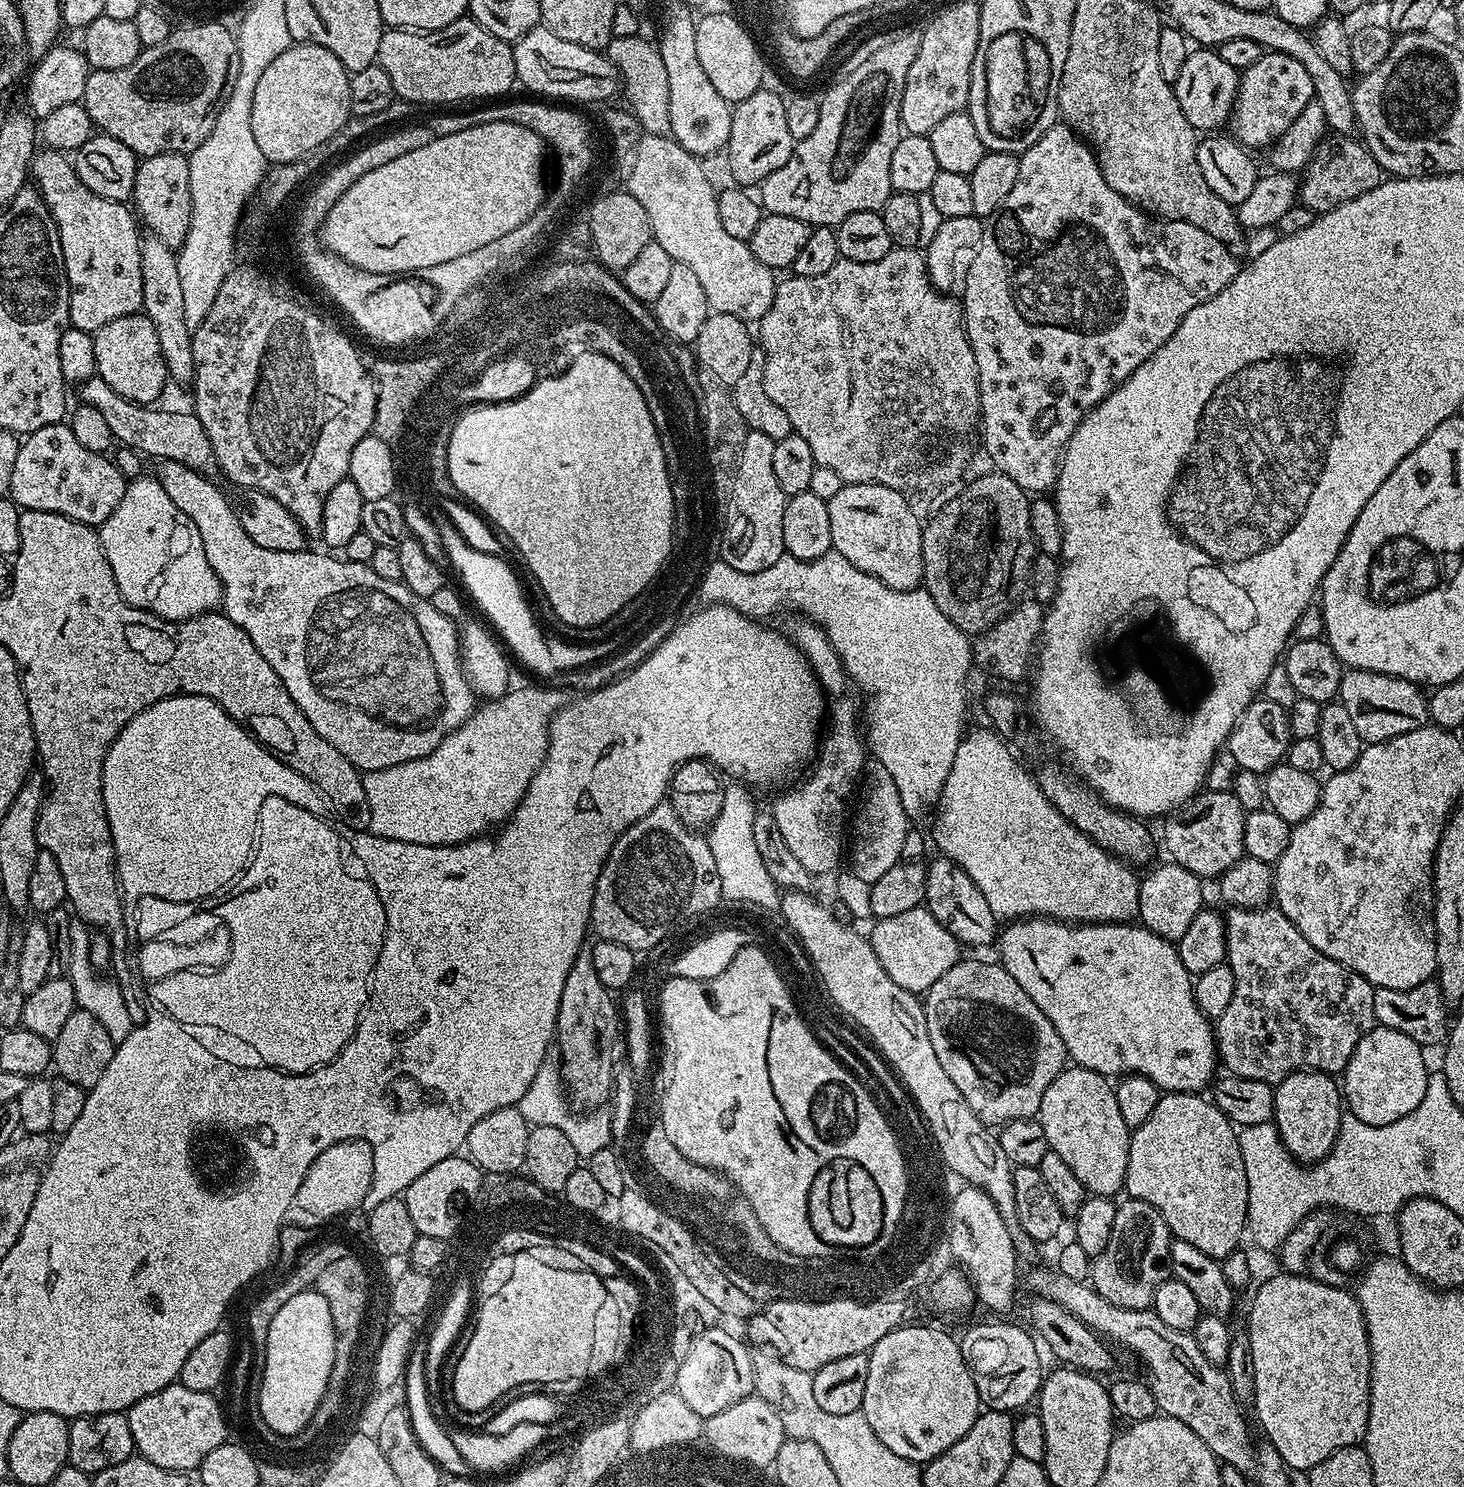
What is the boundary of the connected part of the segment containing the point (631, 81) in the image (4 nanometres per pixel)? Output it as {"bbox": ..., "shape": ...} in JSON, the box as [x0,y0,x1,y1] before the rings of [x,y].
{"bbox":[606,36,669,135],"shape":[[[630,36],[613,39],[606,49],[609,59],[616,64],[624,91],[629,100],[630,110],[635,113],[641,129],[647,135],[667,135],[669,133],[669,86],[666,66],[662,63],[659,49],[643,37]]]}

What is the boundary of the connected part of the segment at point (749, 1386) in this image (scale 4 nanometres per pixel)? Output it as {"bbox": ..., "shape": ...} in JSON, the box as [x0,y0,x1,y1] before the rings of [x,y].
{"bbox":[674,1328,753,1417],"shape":[[[705,1328],[692,1341],[690,1350],[678,1369],[674,1391],[700,1417],[714,1417],[722,1410],[734,1406],[734,1402],[753,1395],[752,1352],[743,1339],[740,1341],[734,1333],[727,1332],[724,1328],[704,1330]]]}

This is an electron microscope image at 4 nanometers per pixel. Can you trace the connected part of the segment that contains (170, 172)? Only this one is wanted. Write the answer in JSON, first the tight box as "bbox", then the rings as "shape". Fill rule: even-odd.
{"bbox":[131,152,192,249],"shape":[[[182,152],[143,157],[137,163],[131,203],[139,223],[170,249],[179,249],[190,230],[192,199],[190,198],[190,166]]]}

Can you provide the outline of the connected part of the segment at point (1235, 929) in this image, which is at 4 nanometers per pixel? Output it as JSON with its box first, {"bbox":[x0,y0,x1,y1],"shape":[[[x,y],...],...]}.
{"bbox":[1214,906,1376,1086],"shape":[[[1265,906],[1263,908],[1229,907],[1227,911],[1224,916],[1226,942],[1228,943],[1226,963],[1230,966],[1230,970],[1234,970],[1234,998],[1230,998],[1230,1006],[1226,1006],[1226,1010],[1214,1024],[1218,1041],[1219,1063],[1223,1067],[1225,1064],[1228,1067],[1226,1068],[1227,1071],[1233,1076],[1257,1079],[1258,1082],[1268,1083],[1273,1086],[1285,1080],[1292,1072],[1307,1070],[1309,1072],[1327,1072],[1329,1074],[1343,1073],[1345,1066],[1350,1062],[1350,1054],[1354,1054],[1354,1046],[1358,1046],[1358,1042],[1376,1024],[1374,1018],[1374,994],[1376,989],[1373,988],[1371,982],[1366,978],[1362,978],[1354,970],[1334,962],[1334,958],[1322,954],[1322,950],[1310,946],[1310,942],[1306,942],[1306,938],[1302,938],[1302,934],[1294,926],[1294,922],[1290,922],[1290,918],[1286,918],[1286,914],[1282,914],[1280,909],[1275,906]]]}

